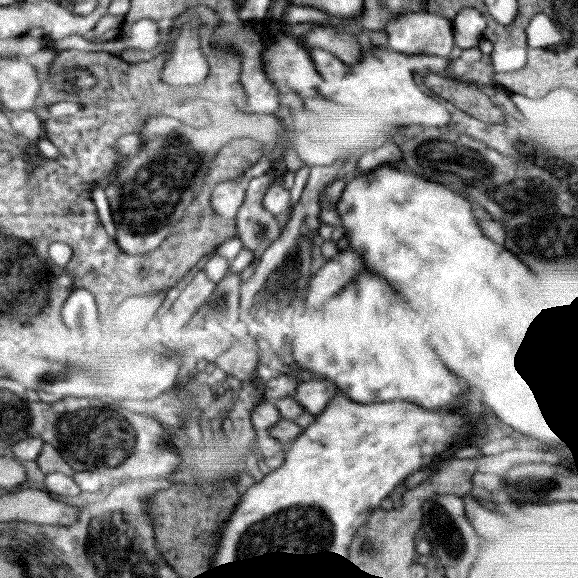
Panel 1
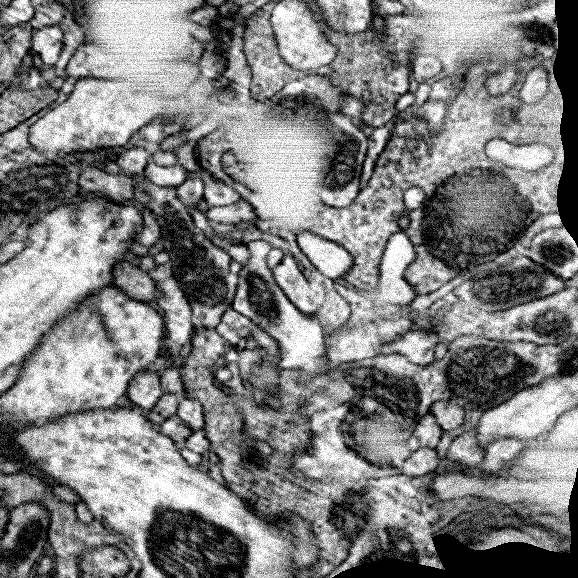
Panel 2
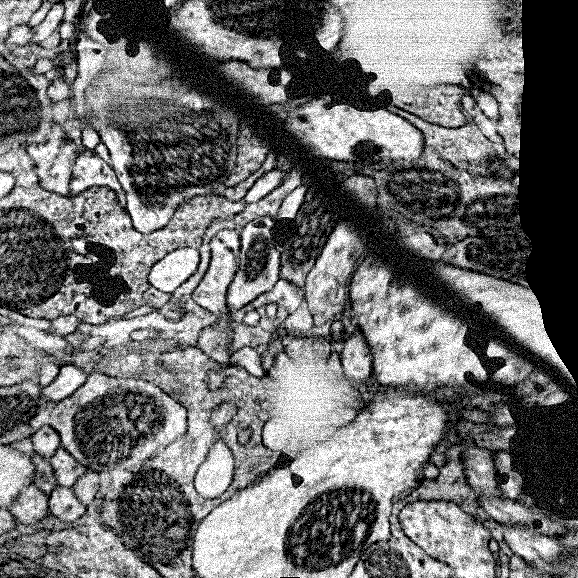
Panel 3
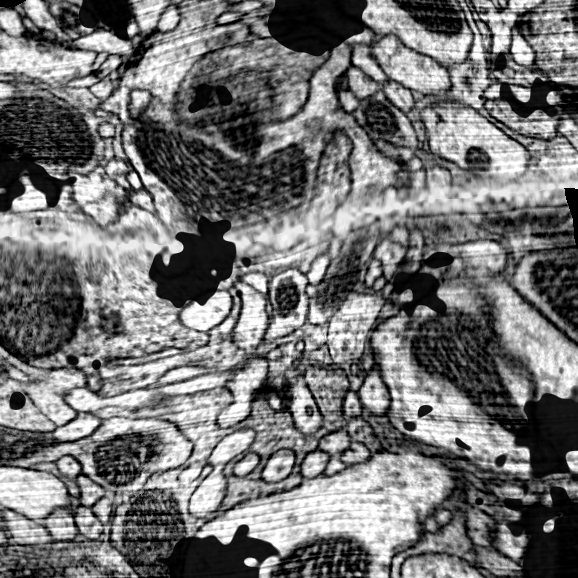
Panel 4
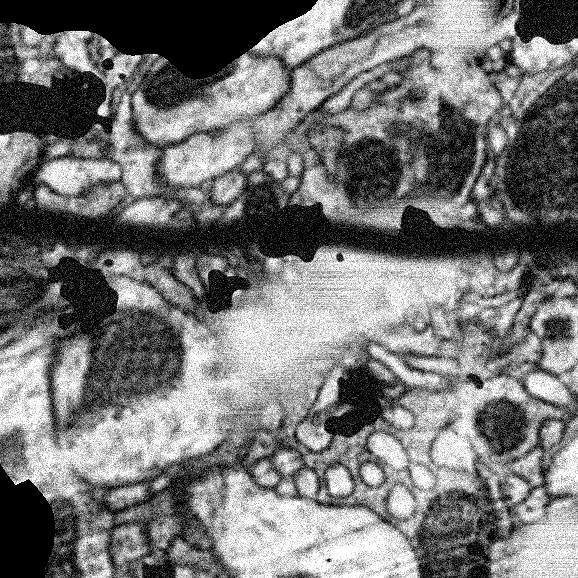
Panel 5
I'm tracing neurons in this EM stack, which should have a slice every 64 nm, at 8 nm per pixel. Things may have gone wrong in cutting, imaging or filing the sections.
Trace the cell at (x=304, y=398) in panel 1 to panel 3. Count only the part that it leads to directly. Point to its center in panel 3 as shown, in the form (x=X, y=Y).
(x=356, y=363)

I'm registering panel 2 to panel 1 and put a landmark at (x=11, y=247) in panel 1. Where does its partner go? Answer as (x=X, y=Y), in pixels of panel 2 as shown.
(x=463, y=190)

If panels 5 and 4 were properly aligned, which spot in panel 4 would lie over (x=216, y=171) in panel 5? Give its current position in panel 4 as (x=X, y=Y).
(x=412, y=88)

